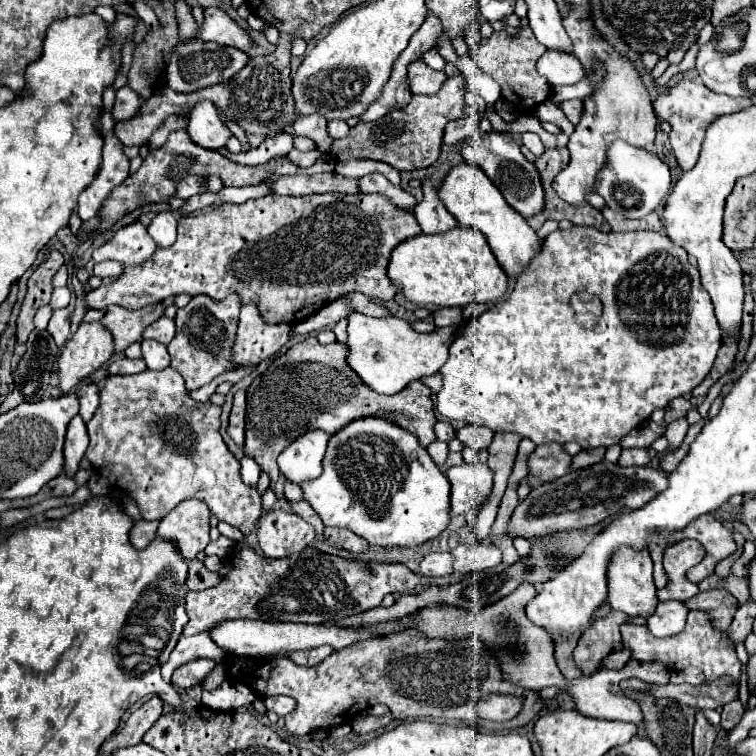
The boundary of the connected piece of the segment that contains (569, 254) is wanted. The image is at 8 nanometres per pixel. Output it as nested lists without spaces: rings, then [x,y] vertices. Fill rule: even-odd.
[[[572,225],[570,229],[552,231],[544,243],[542,251],[532,259],[532,263],[522,271],[522,275],[516,281],[516,287],[508,301],[498,303],[490,311],[486,311],[482,317],[472,321],[466,331],[450,345],[448,361],[442,365],[442,389],[438,391],[438,403],[436,409],[446,419],[470,423],[470,425],[482,425],[490,427],[492,431],[514,431],[522,437],[528,437],[536,445],[542,443],[568,443],[576,441],[582,449],[588,447],[610,447],[616,445],[624,435],[628,435],[638,423],[650,419],[654,409],[664,409],[674,397],[682,397],[684,393],[690,393],[696,385],[704,381],[708,371],[712,369],[712,363],[716,359],[716,353],[722,343],[720,327],[716,325],[712,301],[708,297],[708,291],[700,285],[698,269],[688,263],[688,255],[678,245],[672,245],[664,233],[656,231],[626,231],[626,233],[602,233],[596,227],[586,225]],[[574,293],[590,293],[592,297],[598,297],[602,301],[602,315],[596,319],[596,323],[576,323],[576,315],[570,307],[570,297]]]

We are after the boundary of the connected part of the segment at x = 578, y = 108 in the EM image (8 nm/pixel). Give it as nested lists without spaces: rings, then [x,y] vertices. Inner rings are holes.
[[[572,99],[572,101],[564,101],[564,105],[560,105],[560,109],[564,111],[564,115],[568,117],[568,121],[572,125],[576,125],[576,121],[580,121],[580,113],[582,113],[582,101],[580,99]]]

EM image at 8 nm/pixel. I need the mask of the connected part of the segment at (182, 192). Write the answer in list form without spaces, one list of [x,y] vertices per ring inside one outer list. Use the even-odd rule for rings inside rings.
[[[192,175],[192,177],[186,177],[184,181],[180,181],[178,185],[178,197],[192,197],[192,195],[198,195],[198,193],[204,193],[206,189],[206,177],[198,177],[198,175]]]

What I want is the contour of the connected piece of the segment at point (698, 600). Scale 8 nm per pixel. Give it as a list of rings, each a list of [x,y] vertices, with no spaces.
[[[710,589],[710,591],[704,591],[704,593],[698,593],[696,597],[688,599],[684,603],[688,609],[700,609],[700,611],[706,611],[710,615],[710,621],[712,625],[720,631],[726,631],[726,627],[730,625],[736,609],[738,609],[738,603],[736,599],[724,591],[724,589]]]

